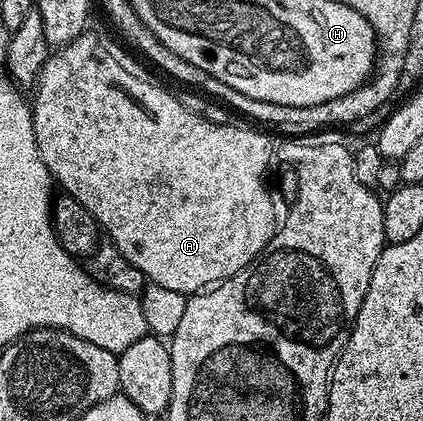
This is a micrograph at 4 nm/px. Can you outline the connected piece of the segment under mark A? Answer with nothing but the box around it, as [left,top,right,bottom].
[33,34,277,294]

